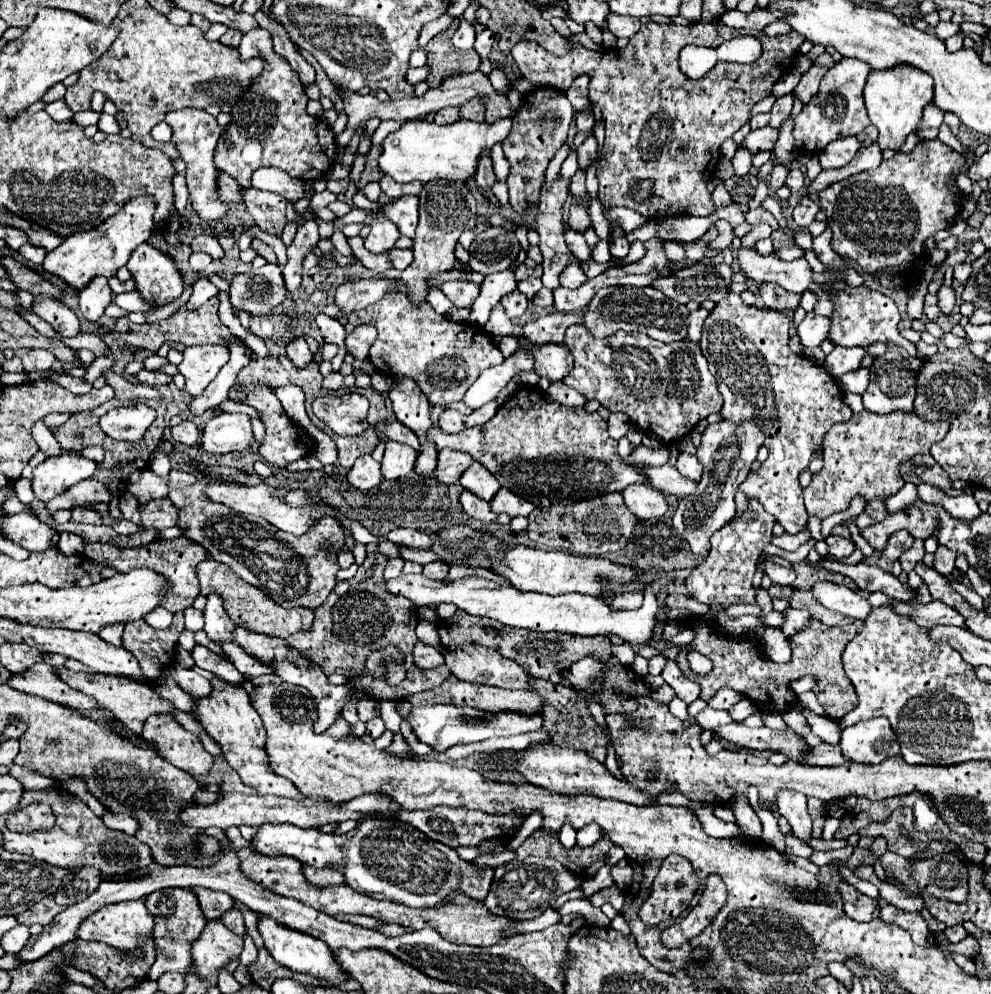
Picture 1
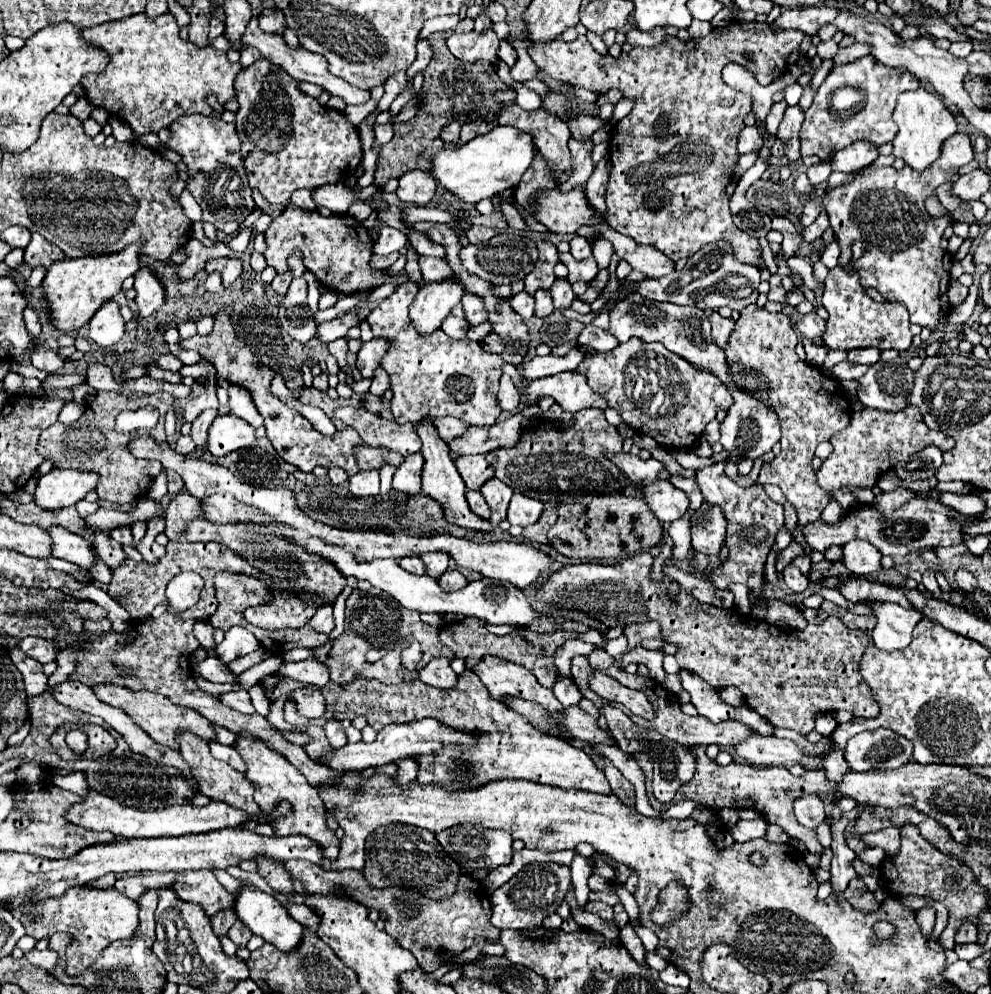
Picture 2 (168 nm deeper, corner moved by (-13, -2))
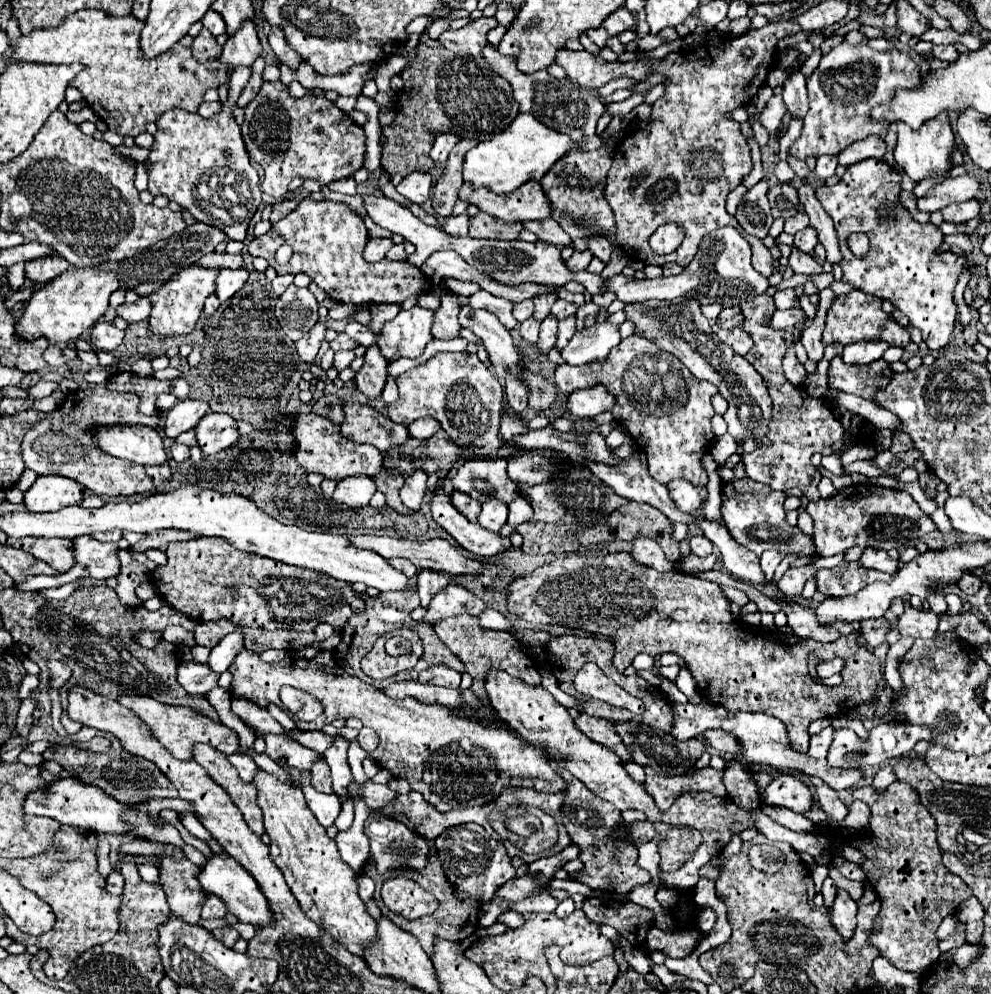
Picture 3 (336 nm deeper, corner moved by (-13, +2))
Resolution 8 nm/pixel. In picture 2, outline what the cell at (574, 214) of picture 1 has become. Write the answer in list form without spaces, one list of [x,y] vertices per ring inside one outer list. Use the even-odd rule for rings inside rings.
[[[595,239],[595,245],[591,247],[593,247],[593,257],[597,259],[599,269],[607,269],[611,263],[611,255],[615,253],[613,245],[607,239]]]

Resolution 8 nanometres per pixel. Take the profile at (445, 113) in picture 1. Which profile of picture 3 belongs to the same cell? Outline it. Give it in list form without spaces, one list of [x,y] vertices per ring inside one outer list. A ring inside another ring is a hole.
[[[435,133],[435,141],[433,141],[433,149],[431,149],[431,159],[437,165],[443,165],[447,161],[449,151],[453,149],[453,145],[459,141],[459,137],[455,133]]]

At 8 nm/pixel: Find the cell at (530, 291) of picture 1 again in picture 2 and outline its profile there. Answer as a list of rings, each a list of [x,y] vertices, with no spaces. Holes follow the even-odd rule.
[[[537,291],[535,293],[535,315],[537,317],[547,317],[551,313],[551,295],[547,291]]]

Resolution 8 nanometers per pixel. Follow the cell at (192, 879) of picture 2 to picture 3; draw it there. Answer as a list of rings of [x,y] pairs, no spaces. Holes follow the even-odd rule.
[[[163,857],[159,859],[159,871],[161,871],[161,887],[167,895],[167,901],[171,905],[171,913],[177,917],[183,917],[187,923],[199,923],[199,915],[203,909],[203,901],[207,901],[207,893],[203,891],[203,887],[199,885],[199,867],[195,863],[191,863],[191,867],[195,867],[195,873],[189,869],[191,863],[189,859],[181,859],[181,861],[171,861],[171,857]]]

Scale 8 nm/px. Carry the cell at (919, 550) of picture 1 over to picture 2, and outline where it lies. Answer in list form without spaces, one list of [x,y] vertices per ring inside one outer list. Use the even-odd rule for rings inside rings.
[[[933,571],[923,573],[923,585],[925,585],[927,591],[931,591],[933,599],[941,599],[941,591],[939,591],[939,585],[937,585],[937,579],[935,579]]]

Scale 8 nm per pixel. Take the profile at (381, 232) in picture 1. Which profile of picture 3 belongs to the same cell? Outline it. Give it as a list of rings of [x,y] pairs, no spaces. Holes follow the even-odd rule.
[[[369,239],[367,243],[367,249],[365,249],[365,259],[375,263],[375,261],[381,261],[385,257],[385,253],[393,247],[395,243],[391,239]]]

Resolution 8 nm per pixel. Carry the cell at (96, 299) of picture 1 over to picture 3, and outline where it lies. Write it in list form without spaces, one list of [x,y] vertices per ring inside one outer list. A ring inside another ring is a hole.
[[[99,319],[91,331],[91,343],[99,351],[115,351],[123,341],[123,331],[117,329],[111,321]]]

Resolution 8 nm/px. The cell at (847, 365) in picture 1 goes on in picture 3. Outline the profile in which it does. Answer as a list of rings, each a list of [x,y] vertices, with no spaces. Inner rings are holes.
[[[859,341],[849,344],[843,351],[843,361],[849,365],[867,365],[881,359],[883,351],[889,347],[885,341]]]

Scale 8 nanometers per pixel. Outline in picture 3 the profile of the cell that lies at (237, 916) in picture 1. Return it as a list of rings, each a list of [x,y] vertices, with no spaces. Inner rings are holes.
[[[233,927],[213,929],[213,935],[215,935],[215,939],[223,941],[223,945],[227,945],[227,947],[233,947],[233,945],[235,945],[235,941],[241,937],[241,935],[237,933],[237,929],[233,929]]]

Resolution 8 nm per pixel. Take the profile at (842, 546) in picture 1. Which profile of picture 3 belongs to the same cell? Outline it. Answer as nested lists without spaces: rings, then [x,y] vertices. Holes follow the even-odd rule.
[[[865,549],[861,559],[859,559],[859,565],[867,567],[867,569],[877,569],[877,571],[883,571],[883,573],[895,573],[899,567],[897,567],[897,561],[893,561],[885,551],[881,549]]]

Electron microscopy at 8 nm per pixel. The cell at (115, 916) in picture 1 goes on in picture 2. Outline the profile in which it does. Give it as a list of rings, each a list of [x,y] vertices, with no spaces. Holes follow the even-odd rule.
[[[73,887],[65,891],[61,897],[49,897],[39,903],[22,904],[16,908],[7,909],[17,917],[27,929],[27,935],[35,939],[51,937],[55,931],[65,931],[73,937],[71,945],[65,953],[65,973],[79,975],[95,957],[109,947],[115,939],[127,939],[135,933],[139,925],[139,907],[123,897],[117,889],[95,889],[95,887]],[[29,913],[41,913],[39,919],[31,921]]]

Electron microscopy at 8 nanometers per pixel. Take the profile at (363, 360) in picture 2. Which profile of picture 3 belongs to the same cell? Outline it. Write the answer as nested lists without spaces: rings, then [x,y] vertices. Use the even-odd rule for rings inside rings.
[[[377,345],[367,347],[365,363],[361,371],[355,375],[355,385],[359,391],[363,391],[367,397],[379,397],[381,389],[387,381],[387,359],[381,355]]]

